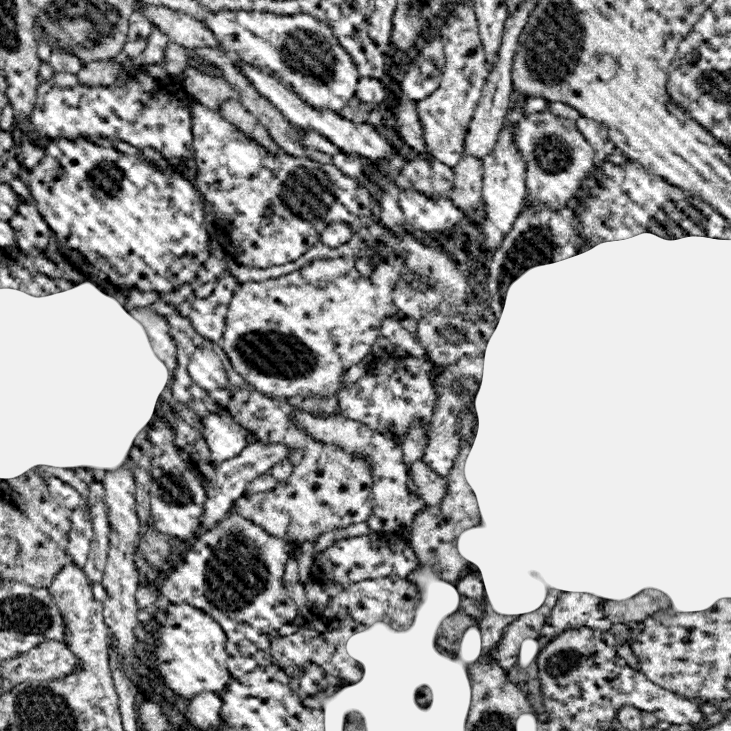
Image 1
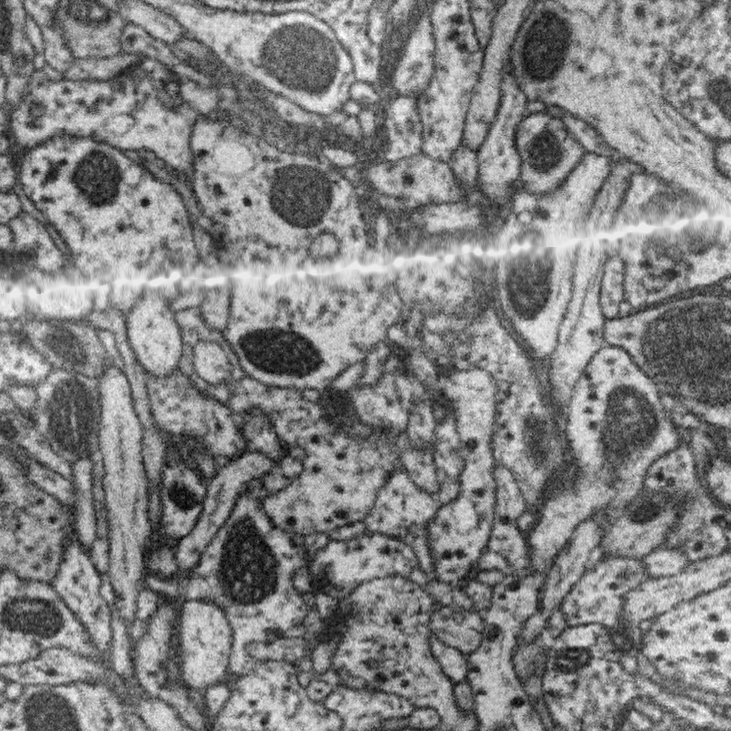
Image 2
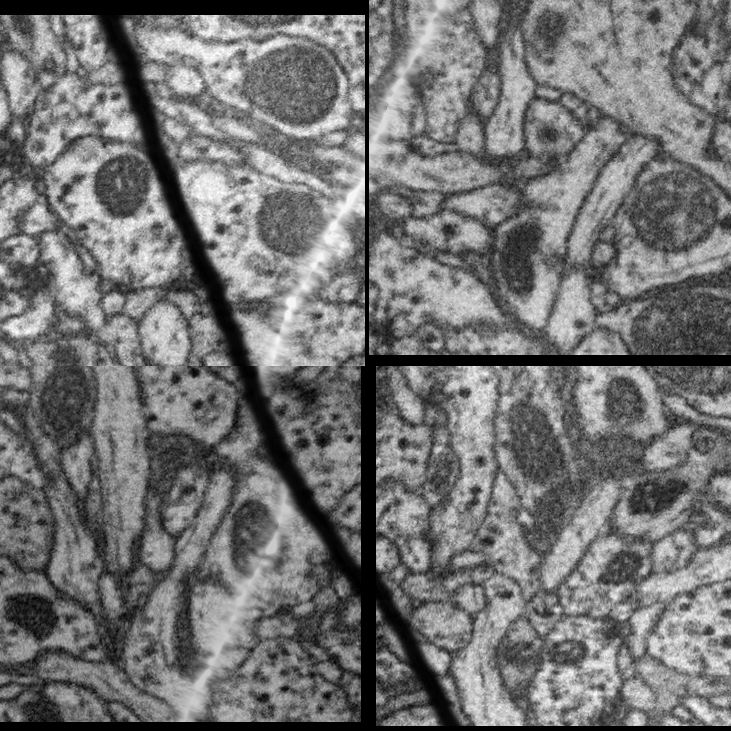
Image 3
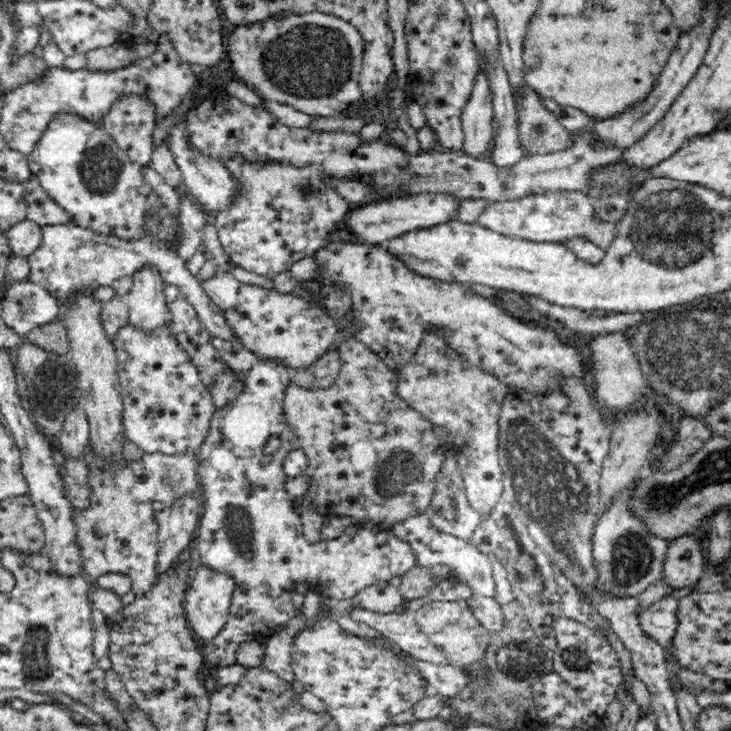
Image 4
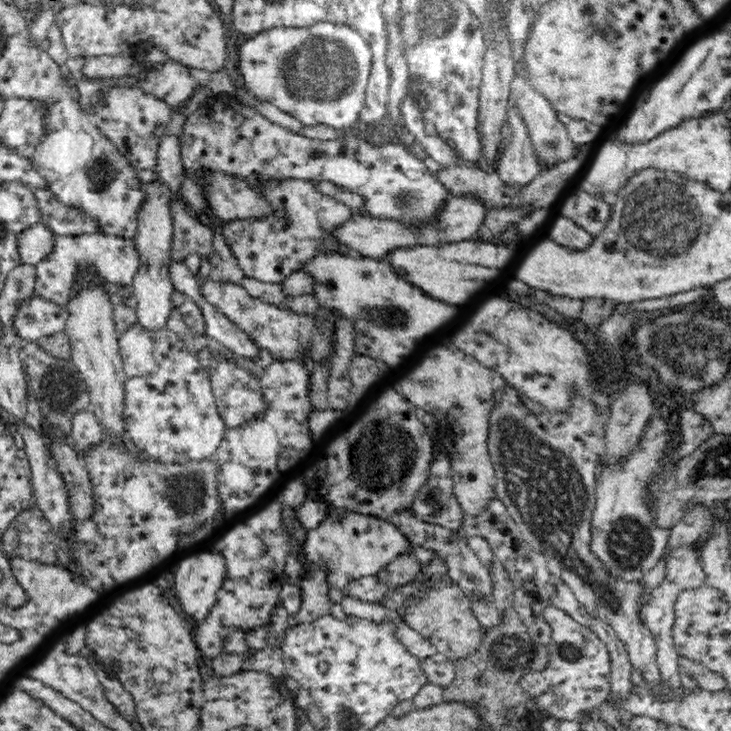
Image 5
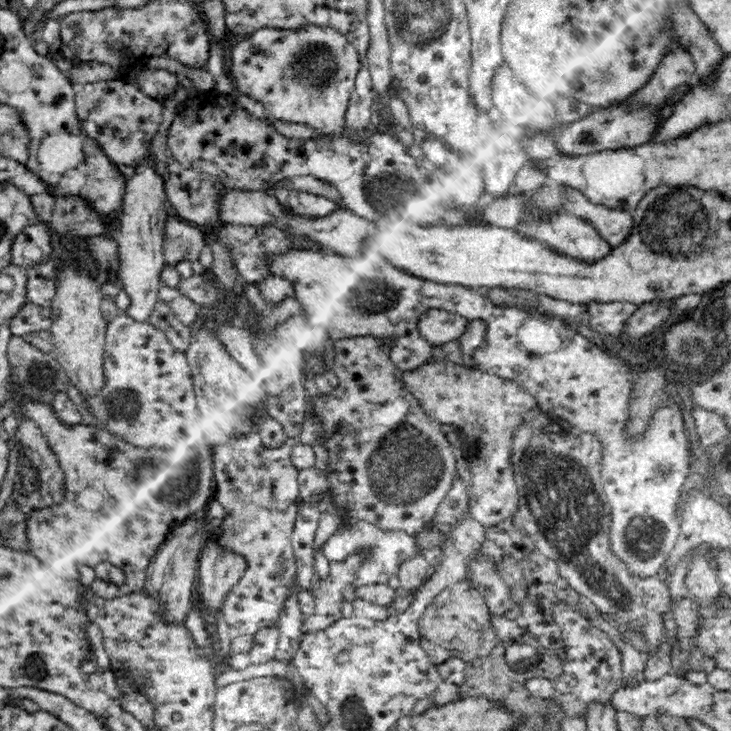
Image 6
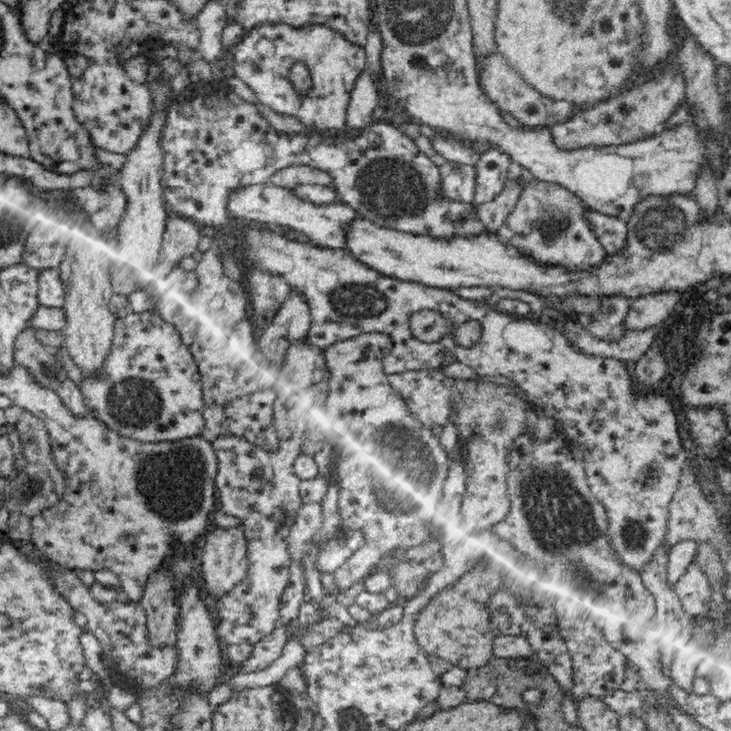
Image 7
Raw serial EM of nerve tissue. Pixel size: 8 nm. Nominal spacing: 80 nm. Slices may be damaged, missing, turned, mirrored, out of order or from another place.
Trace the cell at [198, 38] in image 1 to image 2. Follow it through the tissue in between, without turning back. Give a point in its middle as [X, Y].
[161, 27]

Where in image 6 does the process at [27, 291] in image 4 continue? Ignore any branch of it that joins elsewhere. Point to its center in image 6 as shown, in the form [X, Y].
[34, 318]

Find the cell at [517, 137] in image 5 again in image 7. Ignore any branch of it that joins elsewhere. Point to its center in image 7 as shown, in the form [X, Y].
[492, 166]

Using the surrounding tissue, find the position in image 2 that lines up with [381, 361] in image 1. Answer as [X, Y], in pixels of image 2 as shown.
[388, 360]

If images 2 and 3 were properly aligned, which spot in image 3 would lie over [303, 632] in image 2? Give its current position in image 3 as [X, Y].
[313, 608]

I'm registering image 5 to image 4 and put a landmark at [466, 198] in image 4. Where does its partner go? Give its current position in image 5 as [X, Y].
[481, 214]

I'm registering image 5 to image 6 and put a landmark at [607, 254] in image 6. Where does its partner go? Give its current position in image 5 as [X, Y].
[590, 246]

